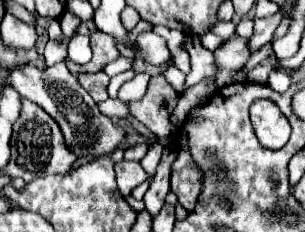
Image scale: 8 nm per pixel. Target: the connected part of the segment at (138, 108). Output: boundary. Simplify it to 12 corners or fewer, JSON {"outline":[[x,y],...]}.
{"outline":[[150,78],[144,98],[128,108],[162,146],[176,136],[172,114],[180,94]]}

